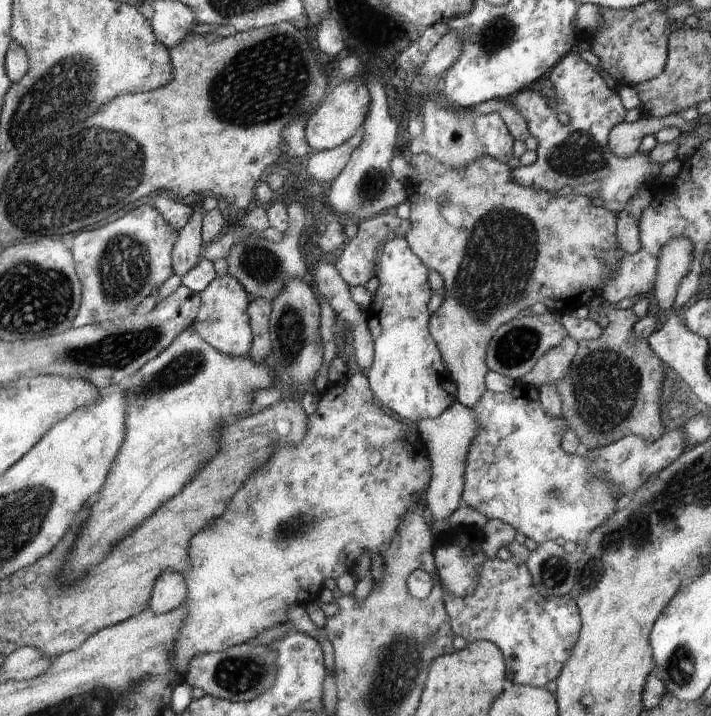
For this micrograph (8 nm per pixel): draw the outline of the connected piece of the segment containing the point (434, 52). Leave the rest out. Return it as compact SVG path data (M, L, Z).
M448 31L438 44L428 54L426 62L421 66L421 74L434 78L446 72L456 64L457 58L462 54L463 40L454 31Z

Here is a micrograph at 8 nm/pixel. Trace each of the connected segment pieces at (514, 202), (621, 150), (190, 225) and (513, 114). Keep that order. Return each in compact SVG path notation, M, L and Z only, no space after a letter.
M415 154L410 158L410 164L416 168L417 173L408 179L405 185L406 198L411 206L411 214L407 216L412 228L405 234L406 242L412 252L432 270L442 276L444 284L441 290L443 301L441 306L429 318L429 331L442 353L449 376L456 385L457 395L455 400L464 406L473 409L484 392L487 391L484 376L489 368L486 362L487 346L494 331L513 318L528 312L533 304L542 302L552 313L566 314L573 310L573 305L583 302L588 304L588 299L602 293L604 283L609 279L611 272L618 267L619 258L623 252L617 246L617 216L604 207L592 205L592 196L588 195L563 195L556 196L555 191L543 191L526 188L511 179L511 168L506 163L496 160L493 156L482 155L467 164L465 168L452 169L445 167L440 161L432 158L430 154Z
M671 114L659 119L643 116L636 122L629 123L624 121L612 127L609 132L607 147L610 152L618 158L628 158L638 152L640 143L645 136L655 135L662 128L676 126L685 132L690 125L678 114Z
M195 209L190 220L179 230L179 235L172 249L173 274L181 278L192 270L202 258L203 238L201 224L203 221L202 209Z
M490 99L486 102L473 106L473 112L479 115L499 112L502 120L506 123L507 131L518 142L525 142L531 136L525 118L518 112L512 103L506 99Z

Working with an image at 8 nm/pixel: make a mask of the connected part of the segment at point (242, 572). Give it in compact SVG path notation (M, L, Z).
M358 372L347 376L343 383L330 384L328 388L321 393L321 400L318 403L316 411L309 416L309 427L307 435L299 445L275 445L271 459L261 465L254 475L244 483L238 492L227 504L225 513L216 519L211 525L204 527L196 536L192 537L189 548L190 568L185 573L185 583L187 597L184 604L187 606L187 617L184 626L179 630L179 636L175 642L173 651L173 667L180 678L186 674L189 662L194 656L200 653L219 653L227 648L252 641L264 630L279 624L288 622L288 609L291 605L306 606L315 603L321 591L324 588L324 582L328 578L336 580L344 572L352 572L357 560L370 554L370 558L375 555L382 555L391 545L391 540L397 535L397 530L402 519L407 515L411 508L411 503L417 501L422 505L427 504L428 483L431 479L431 460L427 448L424 446L417 424L410 421L402 421L391 417L376 400L370 385L367 381L367 375L364 372Z

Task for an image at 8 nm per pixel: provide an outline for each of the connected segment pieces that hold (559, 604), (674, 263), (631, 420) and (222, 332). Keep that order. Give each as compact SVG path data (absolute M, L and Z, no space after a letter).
M517 556L511 557L508 561L503 561L496 557L495 559L486 558L483 567L481 568L481 575L479 576L477 587L474 592L471 592L468 596L457 597L452 596L450 593L445 594L445 609L450 617L450 626L452 627L455 636L462 636L468 643L473 643L479 640L492 641L502 651L505 658L505 665L507 668L506 678L510 680L514 685L530 685L531 687L546 688L548 682L556 680L562 667L567 663L569 659L572 647L576 644L581 629L581 618L579 610L572 594L564 595L561 597L545 597L533 583L529 570L526 568L526 563L520 560Z
M684 237L672 239L659 254L655 289L651 297L658 303L658 308L666 312L673 306L677 284L689 271L693 257L693 244Z
M616 307L608 312L607 317L610 322L606 328L603 328L602 336L596 340L579 343L568 374L564 380L554 384L561 396L561 416L580 438L581 448L603 447L628 435L638 435L649 443L656 442L666 432L658 405L665 364L650 348L647 339L632 337L632 327L639 320L632 309Z
M232 276L214 278L210 284L199 294L201 307L192 328L200 335L202 340L211 344L221 353L230 356L249 356L252 346L252 333L248 316L248 305L251 297L246 289Z

